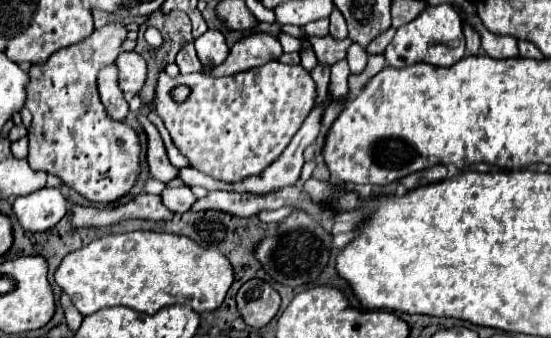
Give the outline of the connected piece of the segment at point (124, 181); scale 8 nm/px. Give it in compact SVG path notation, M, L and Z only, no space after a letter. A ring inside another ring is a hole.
M110 22L78 44L54 52L46 62L32 64L26 84L26 108L32 114L28 128L28 164L56 176L90 202L116 202L126 196L140 174L140 140L134 128L108 116L100 102L96 76L100 68L122 54L126 26Z

